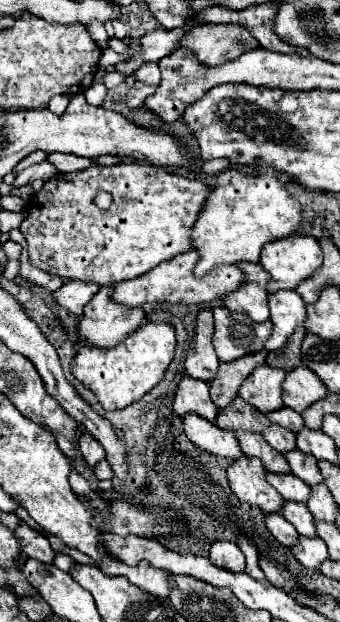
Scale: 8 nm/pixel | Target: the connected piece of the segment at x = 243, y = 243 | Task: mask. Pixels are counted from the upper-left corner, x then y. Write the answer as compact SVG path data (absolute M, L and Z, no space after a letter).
M228 168L218 174L216 186L204 214L196 222L192 234L194 248L200 252L200 262L194 268L196 276L204 276L214 266L260 262L260 250L264 244L292 236L302 224L302 206L286 190L286 182L280 180L280 172L268 168L264 174L244 174Z

